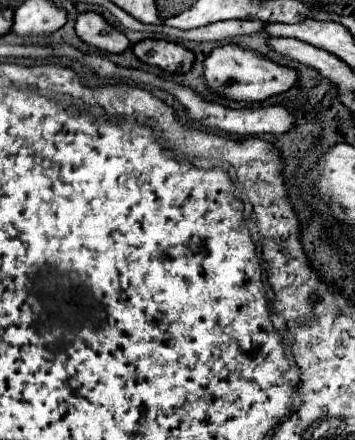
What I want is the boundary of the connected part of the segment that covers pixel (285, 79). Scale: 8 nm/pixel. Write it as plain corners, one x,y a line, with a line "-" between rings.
229,43
229,45
215,47
213,53
205,59
205,79
213,91
221,91
221,95
225,95
233,101
259,103
271,95
291,89
297,83
299,73
287,65
279,65
277,61
273,61
261,53
255,53
241,45

